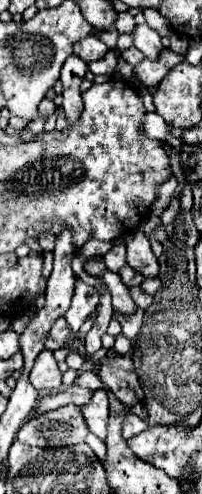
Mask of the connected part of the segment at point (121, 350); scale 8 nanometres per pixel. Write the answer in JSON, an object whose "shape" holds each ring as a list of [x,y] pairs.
{"shape":[[[117,335],[117,337],[115,337],[113,351],[115,351],[117,355],[127,355],[131,349],[133,349],[133,343],[131,343],[131,339],[127,339],[125,335]]]}

